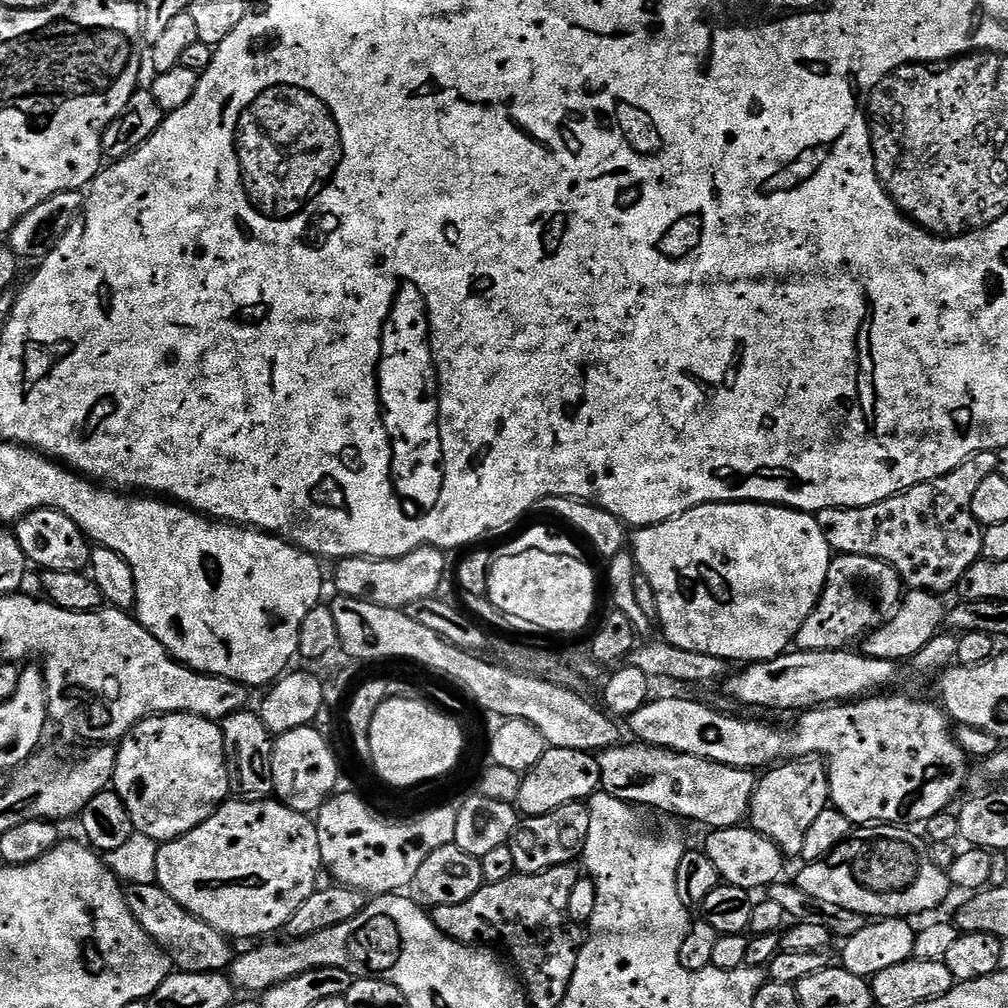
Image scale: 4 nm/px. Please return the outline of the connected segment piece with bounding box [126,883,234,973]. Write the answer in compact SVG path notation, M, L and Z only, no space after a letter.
M134 884L127 889L126 895L130 914L134 914L138 926L142 926L146 934L150 934L150 938L179 971L223 973L231 965L234 959L233 941L178 906L178 902L174 902L174 898L170 898L170 894L166 894L166 890L162 890L159 884Z

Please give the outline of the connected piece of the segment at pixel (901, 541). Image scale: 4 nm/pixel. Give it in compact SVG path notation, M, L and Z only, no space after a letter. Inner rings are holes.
M979 452L976 456L970 457L962 466L958 466L950 474L939 476L937 480L931 480L925 484L914 486L908 492L900 492L896 496L886 498L882 502L878 502L874 506L866 506L865 508L831 508L830 510L822 510L815 513L815 518L822 526L822 534L826 534L826 542L831 546L833 553L841 556L869 556L875 560L880 560L884 564L889 564L891 568L900 575L900 582L905 589L914 592L930 592L933 594L945 594L959 585L960 579L966 574L966 570L970 570L970 566L974 566L976 561L981 559L980 551L982 550L982 542L984 541L984 529L980 523L974 518L974 510L970 510L971 504L974 503L974 494L978 490L978 485L986 479L987 476L997 475L998 472L998 456L995 452Z

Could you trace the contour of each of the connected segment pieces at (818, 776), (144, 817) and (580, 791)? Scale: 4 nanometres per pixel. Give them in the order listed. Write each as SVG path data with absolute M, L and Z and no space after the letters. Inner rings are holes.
M808 758L803 762L784 762L759 777L752 795L750 827L776 844L785 857L799 858L806 830L810 830L818 814L828 807L830 786L827 767L816 758Z
M185 712L149 717L119 741L111 787L122 798L139 835L157 842L186 835L229 799L223 727Z
M549 747L548 751L542 754L542 758L538 758L536 765L523 773L515 807L525 817L550 814L567 804L591 800L599 788L600 762L593 753Z

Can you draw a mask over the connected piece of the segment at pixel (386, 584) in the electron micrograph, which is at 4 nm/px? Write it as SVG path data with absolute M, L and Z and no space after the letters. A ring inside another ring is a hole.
M419 548L397 560L370 560L365 556L341 560L336 565L337 580L334 588L346 598L365 600L383 608L408 610L435 597L432 595L439 590L444 571L448 568L444 556L445 553L438 548Z

